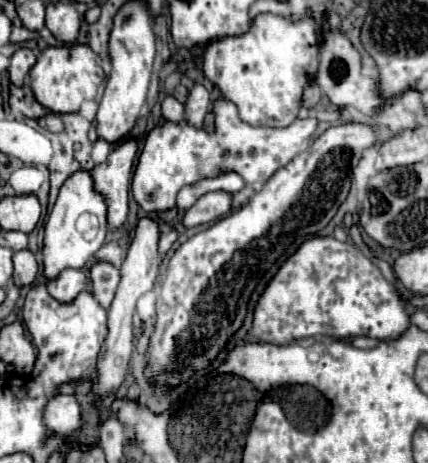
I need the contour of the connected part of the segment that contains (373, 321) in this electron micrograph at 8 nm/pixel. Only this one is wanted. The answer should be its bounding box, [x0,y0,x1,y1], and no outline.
[251,237,411,345]

